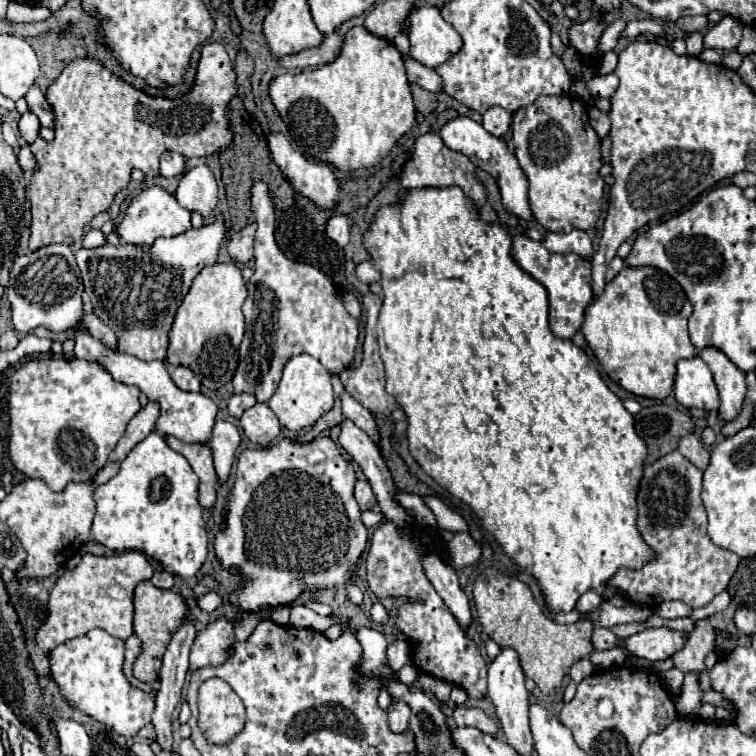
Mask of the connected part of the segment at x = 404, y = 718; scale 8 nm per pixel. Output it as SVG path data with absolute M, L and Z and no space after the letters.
M391 701L387 709L387 719L389 727L395 733L403 733L409 727L409 717L411 717L411 707L405 701Z

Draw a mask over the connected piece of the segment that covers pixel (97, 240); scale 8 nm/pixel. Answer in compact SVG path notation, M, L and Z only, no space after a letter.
M89 229L83 237L83 247L87 249L93 249L93 247L99 247L105 243L105 235L101 233L101 229Z

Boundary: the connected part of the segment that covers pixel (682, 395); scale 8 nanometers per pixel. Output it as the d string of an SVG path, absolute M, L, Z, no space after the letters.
M699 355L677 361L673 395L683 407L697 407L707 413L719 407L713 375Z

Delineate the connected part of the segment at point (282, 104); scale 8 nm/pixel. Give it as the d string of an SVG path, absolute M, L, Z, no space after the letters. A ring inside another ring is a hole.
M353 27L345 35L343 53L339 55L339 59L315 71L303 71L299 75L279 75L273 79L269 93L293 139L301 143L301 147L313 159L333 163L339 169L361 169L377 165L383 157L389 155L395 143L411 131L417 115L401 53L393 47L391 41L371 35L365 27ZM325 111L333 119L333 123L325 123Z

